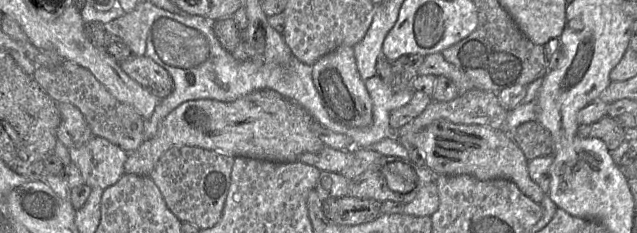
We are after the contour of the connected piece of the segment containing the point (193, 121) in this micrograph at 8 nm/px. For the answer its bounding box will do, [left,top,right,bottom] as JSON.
[124,89,325,176]

